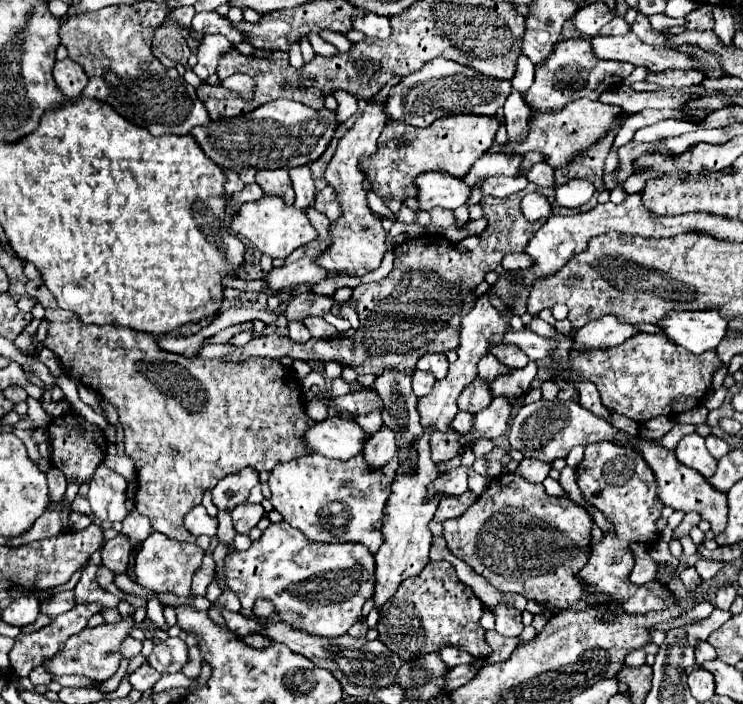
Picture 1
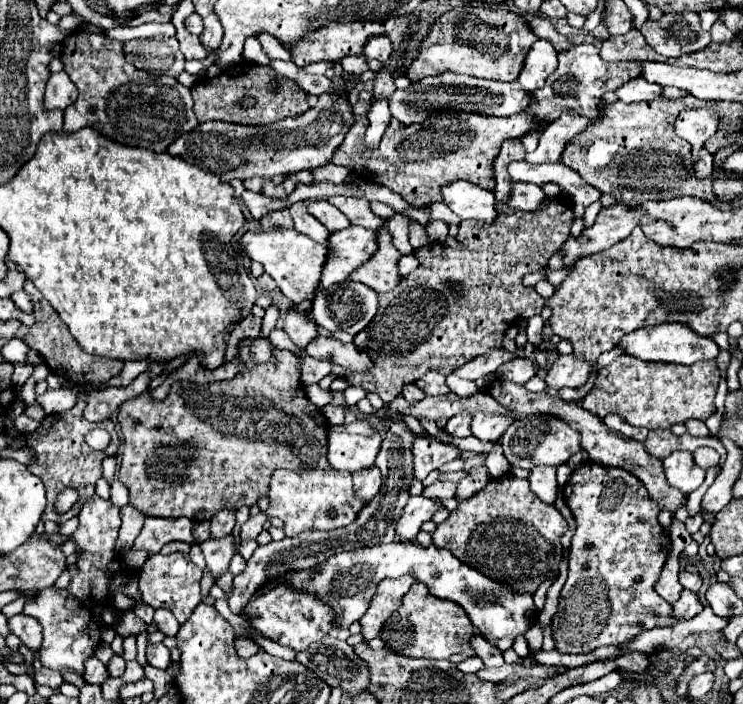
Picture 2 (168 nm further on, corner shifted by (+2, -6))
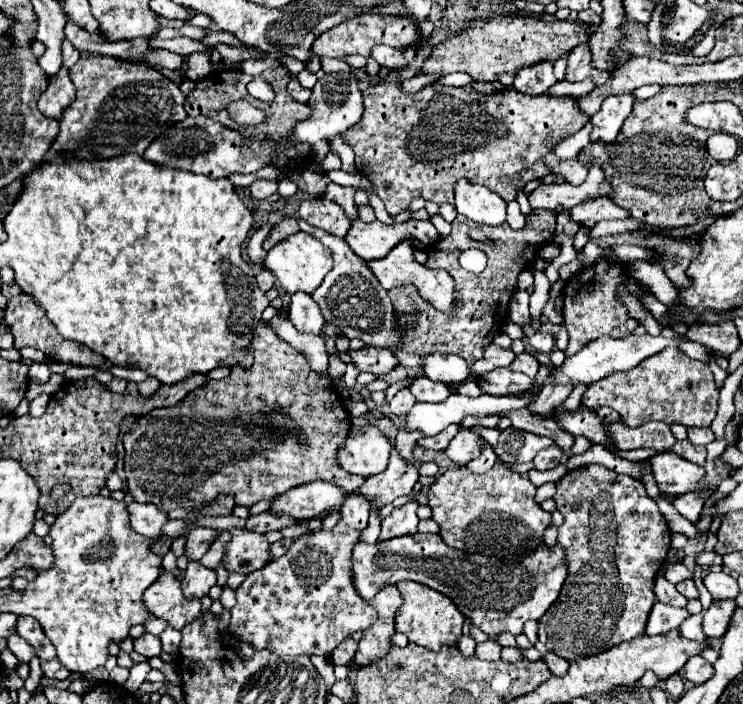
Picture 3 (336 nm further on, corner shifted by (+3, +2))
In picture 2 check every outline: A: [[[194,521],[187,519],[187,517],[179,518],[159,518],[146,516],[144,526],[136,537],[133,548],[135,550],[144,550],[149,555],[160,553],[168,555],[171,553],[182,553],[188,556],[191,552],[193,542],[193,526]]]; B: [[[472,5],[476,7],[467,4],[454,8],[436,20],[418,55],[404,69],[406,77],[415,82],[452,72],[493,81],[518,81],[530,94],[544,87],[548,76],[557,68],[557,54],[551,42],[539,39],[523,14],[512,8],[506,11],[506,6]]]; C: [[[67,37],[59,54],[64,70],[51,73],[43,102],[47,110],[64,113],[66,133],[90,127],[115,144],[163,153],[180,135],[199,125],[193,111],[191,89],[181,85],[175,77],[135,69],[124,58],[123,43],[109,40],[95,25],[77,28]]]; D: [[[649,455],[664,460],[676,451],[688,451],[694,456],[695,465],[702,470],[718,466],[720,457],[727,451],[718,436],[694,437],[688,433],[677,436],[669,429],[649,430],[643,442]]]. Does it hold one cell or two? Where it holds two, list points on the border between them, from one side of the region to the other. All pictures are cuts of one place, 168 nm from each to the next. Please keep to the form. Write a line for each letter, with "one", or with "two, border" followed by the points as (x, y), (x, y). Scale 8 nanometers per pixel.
A: two, border (191, 543), (186, 541), (170, 541), (159, 552)
B: two, border (539, 39), (525, 54), (524, 63), (517, 80)
C: two, border (64, 70), (76, 87), (78, 94), (75, 100), (63, 112)
D: two, border (691, 452), (700, 445), (707, 445), (713, 448), (720, 456)

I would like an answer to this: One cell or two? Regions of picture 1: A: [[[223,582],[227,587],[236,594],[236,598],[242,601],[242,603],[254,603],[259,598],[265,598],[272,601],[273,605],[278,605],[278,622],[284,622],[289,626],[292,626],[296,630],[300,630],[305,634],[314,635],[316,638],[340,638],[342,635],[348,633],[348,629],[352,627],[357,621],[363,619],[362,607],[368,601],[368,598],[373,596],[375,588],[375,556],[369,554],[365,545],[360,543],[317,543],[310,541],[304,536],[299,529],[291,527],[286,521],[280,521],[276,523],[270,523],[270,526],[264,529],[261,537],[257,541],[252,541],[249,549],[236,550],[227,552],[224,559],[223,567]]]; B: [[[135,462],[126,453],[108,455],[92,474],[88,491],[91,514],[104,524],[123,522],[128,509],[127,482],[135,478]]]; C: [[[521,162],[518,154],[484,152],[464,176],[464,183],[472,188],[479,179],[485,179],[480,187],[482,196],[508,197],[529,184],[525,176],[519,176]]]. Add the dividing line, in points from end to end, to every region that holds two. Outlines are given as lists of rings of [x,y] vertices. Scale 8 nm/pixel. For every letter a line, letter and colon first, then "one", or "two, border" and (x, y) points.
A: one
B: two, border (103, 464), (115, 470), (126, 482)
C: two, border (518, 176), (497, 175), (485, 179)

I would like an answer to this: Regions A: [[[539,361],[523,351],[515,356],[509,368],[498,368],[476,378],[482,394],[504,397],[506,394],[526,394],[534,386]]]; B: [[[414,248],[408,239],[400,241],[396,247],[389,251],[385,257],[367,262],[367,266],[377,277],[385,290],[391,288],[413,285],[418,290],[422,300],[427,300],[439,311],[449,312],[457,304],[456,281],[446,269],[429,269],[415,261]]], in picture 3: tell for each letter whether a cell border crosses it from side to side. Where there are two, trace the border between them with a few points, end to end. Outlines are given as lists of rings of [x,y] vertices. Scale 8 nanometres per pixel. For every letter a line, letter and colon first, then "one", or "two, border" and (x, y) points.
A: two, border (507, 368), (523, 372), (533, 379)
B: one

